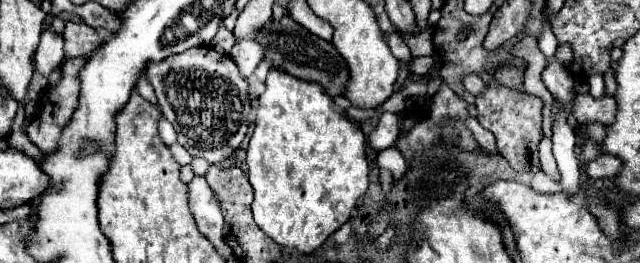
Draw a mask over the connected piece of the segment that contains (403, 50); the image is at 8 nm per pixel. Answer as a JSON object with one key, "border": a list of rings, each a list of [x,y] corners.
{"border":[[[393,29],[393,31],[389,33],[389,47],[391,47],[391,53],[393,53],[399,61],[411,65],[413,57],[409,55],[409,47],[401,41],[401,37],[397,37],[397,29]]]}

